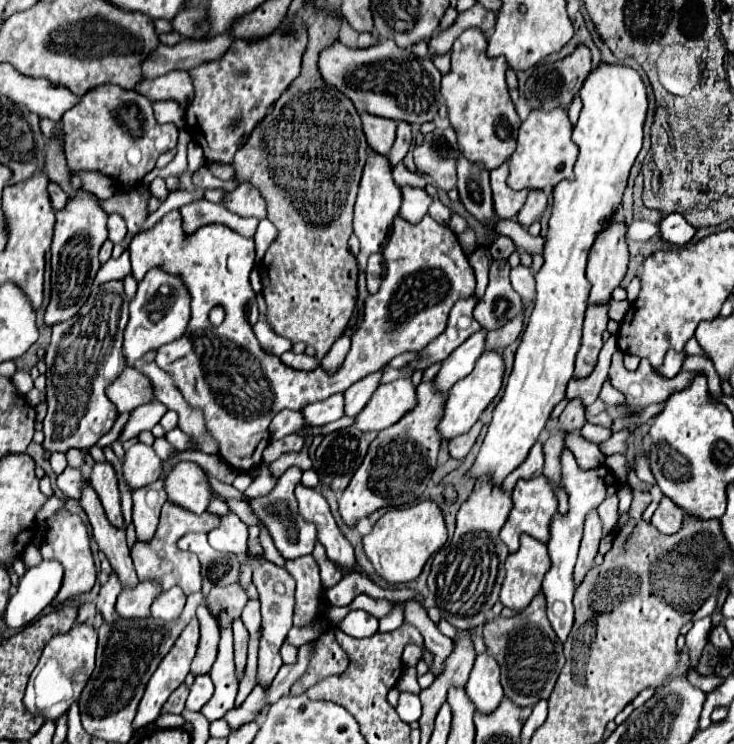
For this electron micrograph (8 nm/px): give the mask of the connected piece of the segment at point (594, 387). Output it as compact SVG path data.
M611 336L604 342L600 357L598 357L598 363L596 363L596 367L592 369L592 373L588 377L572 377L572 381L568 383L568 389L566 389L568 399L580 397L584 401L584 405L590 405L592 401L596 401L596 397L600 393L600 387L602 387L604 379L608 377L612 355L614 355L614 351L618 351L615 338L615 336Z

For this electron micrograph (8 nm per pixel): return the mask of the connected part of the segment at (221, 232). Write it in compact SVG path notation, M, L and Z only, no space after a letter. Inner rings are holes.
M170 211L152 229L136 235L130 243L132 275L136 277L136 281L140 281L150 267L160 265L166 271L180 273L184 277L184 283L188 285L188 291L192 295L192 319L190 319L186 333L180 339L176 339L174 343L162 345L158 349L156 365L174 377L176 387L182 391L186 403L204 413L208 435L214 437L214 441L218 443L218 455L236 471L252 471L260 467L262 451L266 449L270 441L268 425L272 423L274 415L278 415L282 409L302 411L304 405L308 403L328 399L334 393L344 393L350 385L354 385L362 377L386 367L388 361L394 359L396 355L406 353L406 351L424 349L428 341L434 341L444 331L452 305L458 299L472 297L474 287L476 287L474 269L464 249L460 247L456 233L452 233L450 227L436 223L430 215L426 215L418 225L412 225L404 221L402 217L396 217L392 225L392 235L382 251L384 261L386 261L386 279L382 281L380 291L366 299L364 319L358 325L356 333L352 335L352 347L350 347L350 353L346 355L342 369L334 375L328 375L322 367L314 371L298 371L298 369L284 365L276 355L266 353L260 347L252 331L252 325L248 321L246 307L248 307L248 301L256 297L250 285L250 271L254 267L254 241L240 237L240 233L232 231L226 225L218 225L218 223L204 225L192 235L184 235L180 233L180 229L182 229L180 213ZM214 305L222 305L226 311L226 317L222 325L218 327L214 327L208 321L208 311Z

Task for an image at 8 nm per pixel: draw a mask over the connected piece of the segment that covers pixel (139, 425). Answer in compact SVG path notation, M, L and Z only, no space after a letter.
M158 401L134 409L130 413L132 419L128 419L128 423L124 425L118 441L124 443L124 441L128 441L130 437L136 437L140 431L146 431L146 429L150 431L150 429L162 419L164 413L166 413L166 407L164 407L164 404L158 403Z

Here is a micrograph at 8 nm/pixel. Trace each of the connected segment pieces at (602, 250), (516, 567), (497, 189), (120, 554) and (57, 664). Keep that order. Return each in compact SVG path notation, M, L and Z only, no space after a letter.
M614 213L612 221L608 221L608 225L604 225L604 229L598 233L594 247L590 249L588 267L586 267L586 277L592 285L588 305L608 301L610 293L624 279L630 263L626 231L628 231L626 223L616 221L616 213Z
M526 533L520 535L520 549L506 559L506 577L500 591L504 607L522 611L542 587L544 573L550 569L546 545Z
M508 163L490 171L496 215L504 217L504 219L512 219L518 213L518 209L524 205L524 201L528 197L528 189L522 189L522 191L508 189L506 179L508 179Z
M84 481L84 489L80 493L80 507L86 511L88 521L92 525L94 531L94 539L100 547L100 551L106 555L106 559L110 561L112 569L116 571L120 583L124 589L128 587L136 587L138 577L132 565L132 557L130 557L130 549L126 543L126 533L124 529L116 529L110 525L110 521L106 519L106 513L100 505L100 499L96 497L96 491L90 487L90 481Z
M82 623L74 625L68 633L56 635L42 651L42 657L36 665L36 669L30 675L26 695L24 695L24 707L32 715L42 715L44 719L56 721L56 717L62 717L68 707L80 697L88 677L94 669L94 655L96 655L96 631L92 625Z

